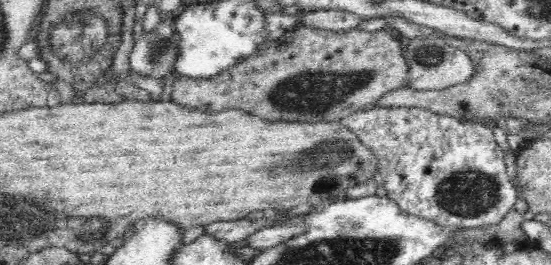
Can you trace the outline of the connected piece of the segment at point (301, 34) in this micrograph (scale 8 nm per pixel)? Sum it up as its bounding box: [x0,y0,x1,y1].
[171,26,411,121]

